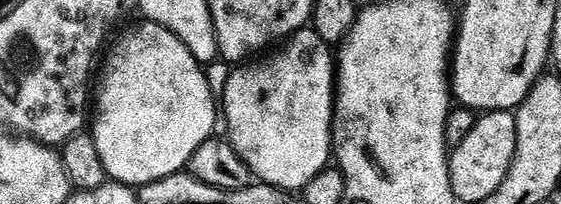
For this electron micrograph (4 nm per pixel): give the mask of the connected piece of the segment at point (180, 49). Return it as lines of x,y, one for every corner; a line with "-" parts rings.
142,20
141,25
137,25
134,29
129,29
117,42
113,45
113,50
109,54
106,52
103,57
103,65
105,61
105,70
101,73
101,94
96,94
95,109
97,105
97,118
92,118
91,132
95,139
95,147
99,147
99,155
103,158
103,167
107,171
107,175
114,182
130,187
140,187
150,185
159,179
167,179
174,177
175,174
182,172
188,166
191,155
195,155
195,151
199,151
199,147
204,141
208,141
214,136
213,129
219,125
219,101
213,98
213,89
209,86
209,81
205,78
206,70
200,61
196,61
191,55
191,51
187,51
187,47
183,47
183,43
179,43
179,39
175,35
171,35
171,31
164,29
162,25
157,25
154,21

